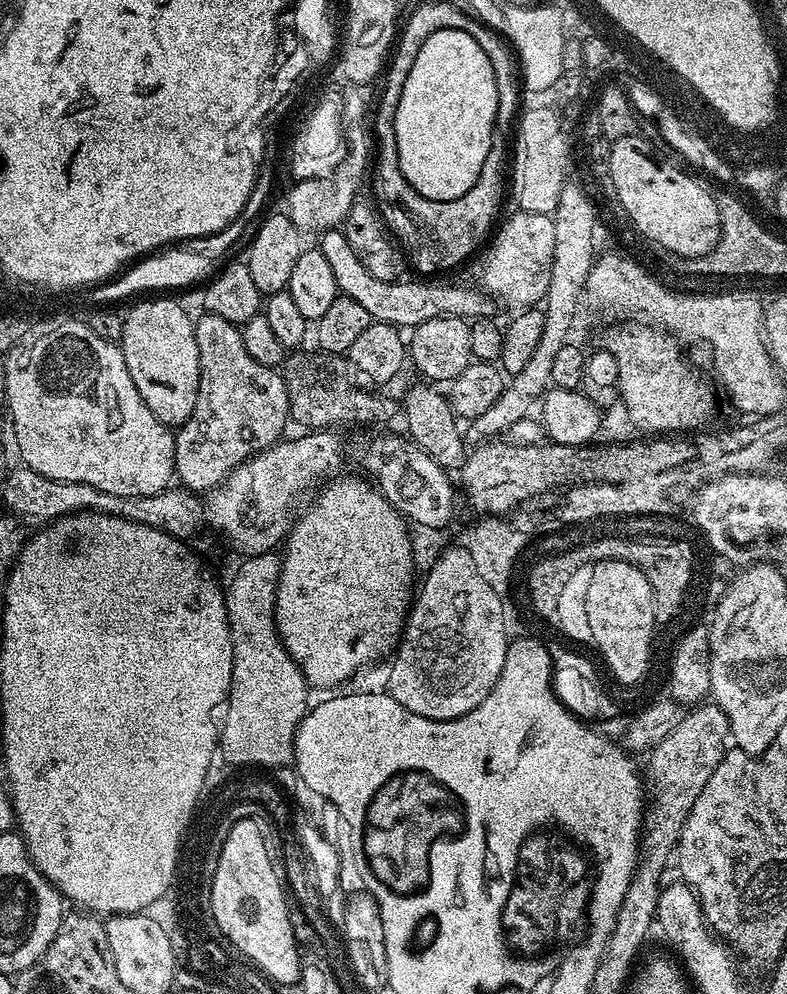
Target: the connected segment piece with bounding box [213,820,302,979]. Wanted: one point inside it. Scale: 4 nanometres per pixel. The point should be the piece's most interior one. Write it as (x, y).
(244, 878)

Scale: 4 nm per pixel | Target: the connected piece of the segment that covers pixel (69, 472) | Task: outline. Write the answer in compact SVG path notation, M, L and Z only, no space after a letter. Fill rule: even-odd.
M75 321L48 326L40 332L38 338L27 343L12 354L8 361L8 370L5 373L6 407L12 411L12 432L16 435L16 448L20 451L23 467L34 470L46 478L54 478L58 482L86 482L86 486L94 486L98 490L106 490L106 494L118 494L119 496L149 496L164 491L173 483L176 475L176 459L174 458L174 446L176 437L169 425L158 422L142 402L142 394L138 394L138 386L134 386L134 378L130 378L130 370L126 370L126 358L122 354L119 343L102 339L98 334L84 331L77 327Z

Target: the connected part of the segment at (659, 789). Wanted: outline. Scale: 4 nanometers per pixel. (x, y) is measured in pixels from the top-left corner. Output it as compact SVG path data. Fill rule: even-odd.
M706 702L687 711L682 722L651 749L646 778L650 780L654 796L651 795L645 809L642 824L652 824L652 836L668 836L668 840L679 843L681 828L702 787L724 757L730 735L725 712L714 702Z

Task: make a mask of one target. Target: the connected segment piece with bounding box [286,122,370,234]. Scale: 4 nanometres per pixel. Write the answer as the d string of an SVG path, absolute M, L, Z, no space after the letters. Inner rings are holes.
M345 123L344 136L347 140L347 152L342 162L339 162L337 168L329 174L328 177L318 177L313 180L297 180L292 184L293 188L288 192L288 208L286 207L286 215L294 222L294 226L298 226L301 233L316 232L315 234L323 234L332 229L339 229L344 223L346 214L350 210L350 206L355 204L361 195L360 183L365 183L366 173L370 168L370 152L368 156L368 136L370 140L370 132L363 128L360 124Z

